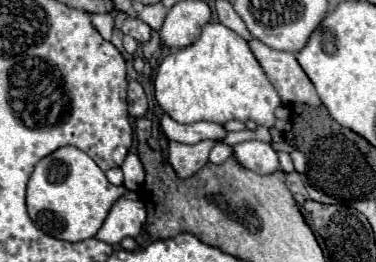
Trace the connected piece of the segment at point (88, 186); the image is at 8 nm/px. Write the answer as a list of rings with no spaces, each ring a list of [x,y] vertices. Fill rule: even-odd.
[[[66,145],[38,161],[28,181],[26,205],[34,225],[50,237],[62,241],[84,241],[98,233],[112,203],[124,193],[124,187],[108,183],[104,171],[84,151]]]

